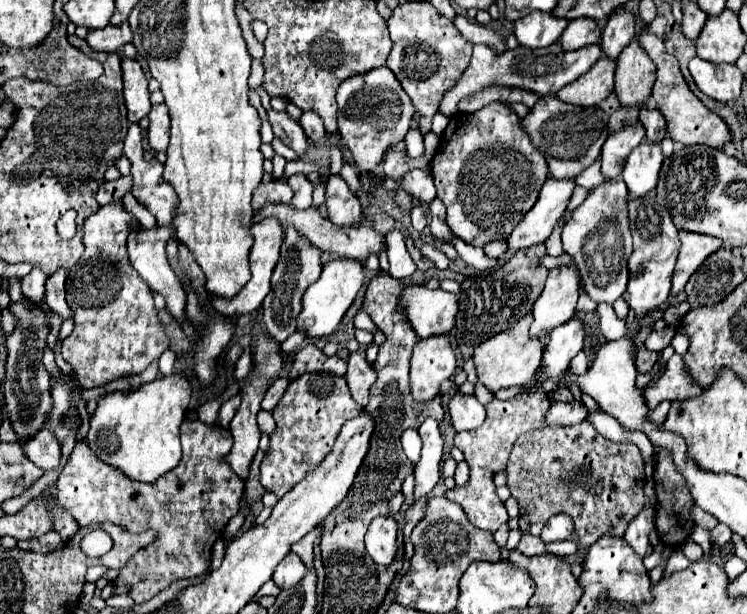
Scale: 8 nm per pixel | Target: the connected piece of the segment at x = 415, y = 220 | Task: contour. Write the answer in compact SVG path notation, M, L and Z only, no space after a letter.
M417 204L417 206L413 208L413 212L411 212L411 224L413 224L413 228L415 228L417 232L423 232L425 226L429 224L427 212L425 212L425 208L423 208L421 204Z

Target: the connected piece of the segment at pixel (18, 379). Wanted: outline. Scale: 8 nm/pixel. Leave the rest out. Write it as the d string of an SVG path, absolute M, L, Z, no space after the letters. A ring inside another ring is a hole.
M23 298L17 304L9 304L9 310L15 314L17 326L11 336L7 336L7 376L3 384L3 396L5 396L5 408L11 416L13 428L19 436L19 444L23 444L27 438L35 436L37 430L43 428L45 424L45 414L51 410L51 396L49 396L49 378L51 374L41 362L43 350L47 346L45 338L49 334L45 314L37 308L35 302Z

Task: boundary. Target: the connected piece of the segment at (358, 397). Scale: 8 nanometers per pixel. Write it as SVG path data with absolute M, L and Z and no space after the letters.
M360 345L359 350L349 356L349 368L347 368L347 374L345 374L349 390L351 390L351 396L361 408L367 404L369 386L377 378L377 373L366 361L366 350L367 346Z

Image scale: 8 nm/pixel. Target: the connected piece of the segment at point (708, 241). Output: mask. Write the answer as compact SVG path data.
M679 232L679 238L681 238L681 250L673 274L673 288L671 288L673 294L679 294L685 288L689 276L697 270L697 266L709 254L713 254L717 248L723 246L721 240L697 232Z

